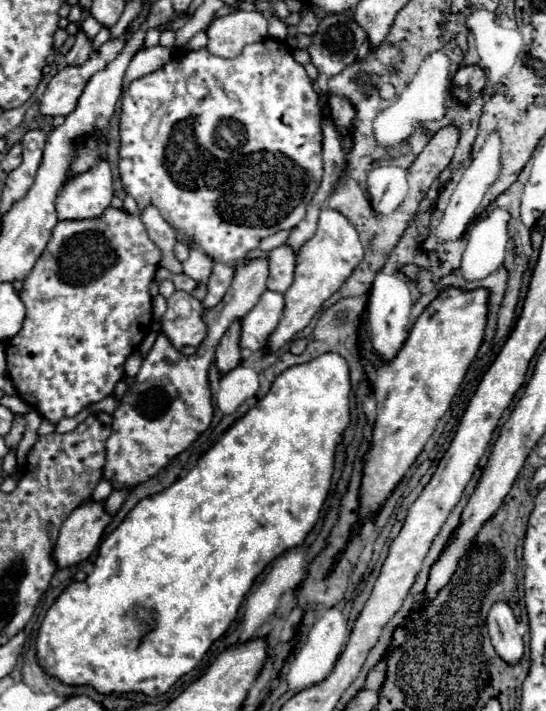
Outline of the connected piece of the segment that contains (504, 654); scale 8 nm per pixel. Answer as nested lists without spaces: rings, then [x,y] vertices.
[[[500,599],[492,605],[486,625],[488,625],[490,639],[492,639],[496,653],[506,663],[518,663],[524,653],[524,645],[522,645],[522,637],[518,633],[518,621],[512,613],[512,607],[504,599]]]

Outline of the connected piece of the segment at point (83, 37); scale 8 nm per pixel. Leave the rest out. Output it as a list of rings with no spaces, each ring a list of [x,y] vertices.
[[[80,29],[78,35],[76,35],[74,47],[72,47],[70,53],[66,55],[66,61],[68,61],[68,65],[80,65],[80,63],[84,63],[84,61],[88,59],[88,55],[90,55],[92,51],[94,51],[94,49],[92,49],[92,43],[90,43],[88,35]]]

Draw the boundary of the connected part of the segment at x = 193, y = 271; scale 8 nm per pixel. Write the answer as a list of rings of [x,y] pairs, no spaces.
[[[190,251],[190,257],[182,263],[184,273],[196,281],[206,283],[210,273],[212,273],[212,259],[208,259],[208,255],[204,255],[202,251]]]

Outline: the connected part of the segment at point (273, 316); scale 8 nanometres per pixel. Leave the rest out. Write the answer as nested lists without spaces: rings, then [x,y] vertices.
[[[264,291],[256,307],[242,317],[240,347],[260,351],[266,345],[268,335],[274,331],[282,317],[284,297],[278,291]]]

